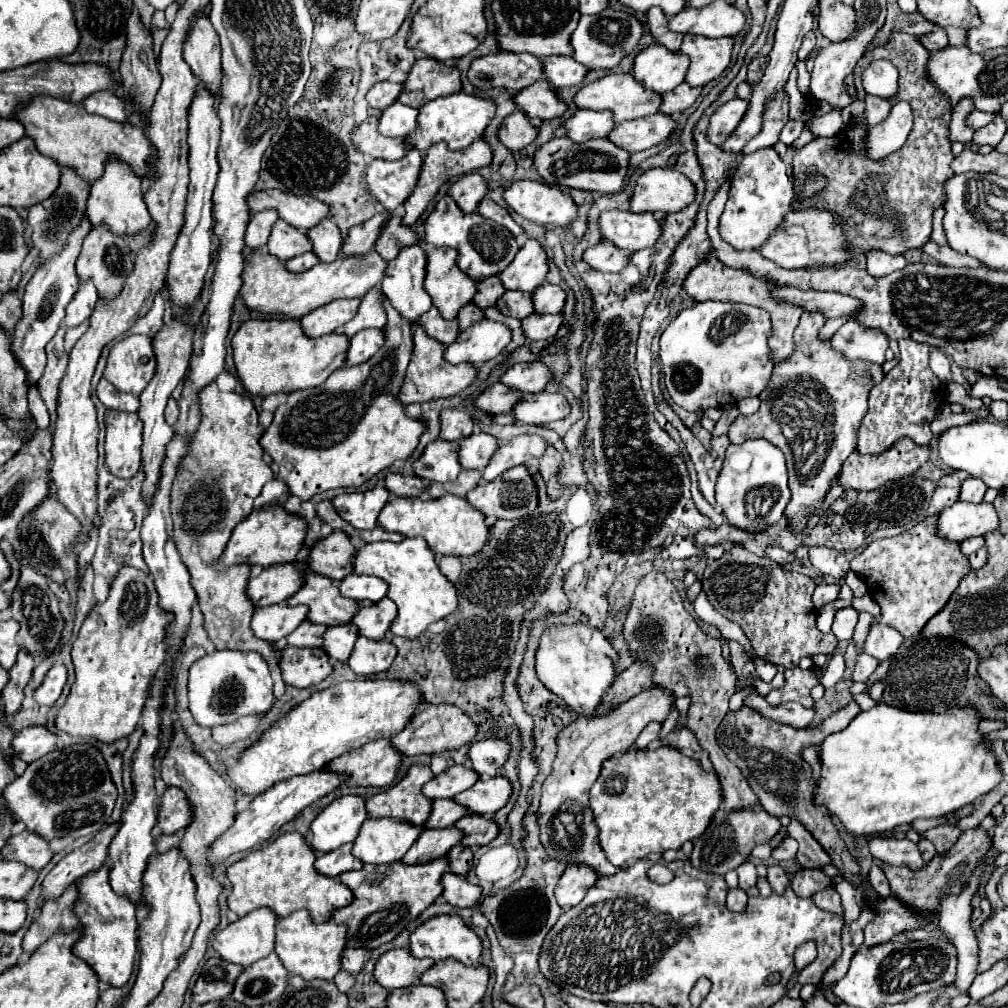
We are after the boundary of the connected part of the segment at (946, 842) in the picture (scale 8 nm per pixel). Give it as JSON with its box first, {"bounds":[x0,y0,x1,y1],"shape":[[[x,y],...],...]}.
{"bounds":[922,824,960,854],"shape":[[[942,824],[942,826],[938,826],[938,828],[926,830],[922,836],[934,842],[938,854],[944,854],[944,852],[950,850],[952,844],[956,842],[956,838],[960,836],[960,830],[956,830],[956,826],[952,826],[952,824]]]}

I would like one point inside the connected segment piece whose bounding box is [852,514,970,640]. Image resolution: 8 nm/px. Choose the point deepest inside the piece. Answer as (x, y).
(912, 575)

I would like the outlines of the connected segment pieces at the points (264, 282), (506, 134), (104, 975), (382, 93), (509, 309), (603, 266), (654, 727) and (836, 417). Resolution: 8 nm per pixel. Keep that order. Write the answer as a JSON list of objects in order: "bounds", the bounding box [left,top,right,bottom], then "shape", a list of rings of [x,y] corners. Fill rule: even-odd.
[{"bounds":[240,250,386,318],"shape":[[[258,250],[244,252],[244,272],[242,272],[242,290],[240,298],[250,310],[262,314],[282,314],[284,318],[302,318],[308,312],[338,300],[338,298],[362,298],[370,288],[374,288],[384,276],[386,260],[378,254],[364,254],[364,258],[338,258],[330,264],[316,264],[304,274],[292,274],[284,270],[284,264],[272,256]]]},{"bounds":[498,110,538,152],"shape":[[[520,110],[508,114],[498,128],[498,140],[512,152],[524,150],[528,144],[536,140],[536,136],[538,136],[538,128],[532,126],[528,118],[520,114]]]},{"bounds":[72,864,138,986],"shape":[[[102,864],[100,868],[84,874],[76,880],[78,900],[74,902],[74,914],[80,920],[82,936],[72,946],[72,952],[88,962],[98,978],[110,986],[124,986],[134,968],[136,940],[138,940],[138,922],[134,904],[124,896],[116,894],[108,882],[110,866]]]},{"bounds":[366,82,400,110],"shape":[[[376,82],[368,94],[366,94],[366,100],[372,108],[376,110],[386,110],[392,102],[396,102],[400,94],[400,84],[394,84],[394,82]]]},{"bounds":[496,290,532,318],"shape":[[[508,290],[504,292],[498,302],[496,308],[504,314],[504,316],[512,316],[512,318],[526,318],[528,314],[532,314],[532,294],[524,294],[518,290]]]},{"bounds":[582,242,628,272],"shape":[[[600,242],[596,246],[586,248],[586,252],[582,254],[582,260],[598,272],[618,272],[628,264],[628,254],[624,254],[622,250],[616,250],[616,246],[612,246],[610,242]]]},{"bounds":[636,722,660,748],"shape":[[[652,722],[652,724],[648,724],[642,732],[640,732],[640,736],[636,738],[636,746],[638,748],[646,748],[652,740],[656,740],[658,738],[658,732],[660,732],[660,724],[658,722]]]},{"bounds":[728,312,874,534],"shape":[[[804,312],[804,314],[802,314],[802,318],[800,318],[800,324],[798,324],[798,328],[796,328],[796,354],[792,354],[792,358],[788,358],[788,360],[784,360],[784,362],[780,362],[780,364],[776,364],[776,366],[774,366],[774,372],[772,372],[772,378],[770,378],[770,382],[768,382],[768,386],[766,386],[766,390],[764,390],[764,394],[760,394],[760,400],[762,400],[762,406],[760,406],[760,410],[758,410],[758,412],[756,412],[756,414],[752,414],[752,416],[742,416],[742,418],[736,418],[736,420],[734,420],[734,422],[732,422],[732,426],[730,426],[730,430],[728,430],[728,438],[730,438],[730,442],[732,442],[732,444],[742,444],[742,442],[746,442],[746,440],[750,440],[750,438],[764,438],[764,440],[768,440],[768,442],[770,442],[770,444],[774,444],[774,446],[776,446],[776,448],[780,448],[780,450],[782,450],[782,452],[784,452],[784,456],[786,456],[786,468],[788,468],[788,488],[790,488],[790,502],[788,502],[788,506],[786,506],[786,510],[784,510],[784,518],[786,518],[786,520],[788,520],[788,528],[790,528],[790,532],[794,532],[794,534],[800,534],[800,532],[806,532],[806,524],[808,524],[808,520],[810,520],[810,516],[812,516],[812,514],[820,514],[820,512],[822,512],[822,504],[824,504],[824,498],[826,498],[826,494],[828,494],[828,490],[830,490],[830,482],[832,482],[832,480],[834,480],[834,478],[836,478],[836,474],[840,474],[840,466],[842,466],[842,464],[844,464],[844,460],[846,460],[846,458],[848,458],[848,456],[850,456],[850,454],[852,454],[852,452],[854,452],[854,450],[856,450],[856,432],[858,432],[858,426],[860,426],[860,420],[862,420],[862,418],[864,418],[864,414],[866,414],[866,402],[868,402],[868,390],[870,390],[870,386],[872,386],[872,384],[870,384],[870,376],[872,376],[872,374],[874,374],[874,370],[872,370],[872,366],[866,366],[866,364],[864,364],[864,368],[858,368],[858,364],[860,364],[860,362],[854,362],[854,374],[852,374],[852,362],[850,362],[850,360],[846,360],[846,358],[844,358],[844,356],[842,356],[842,354],[838,354],[838,352],[836,352],[836,350],[832,350],[832,346],[830,346],[830,344],[828,344],[828,342],[820,342],[820,340],[818,340],[818,330],[820,330],[820,328],[822,328],[822,326],[824,326],[824,322],[826,322],[826,318],[824,318],[824,316],[822,316],[822,314],[818,314],[818,312]],[[856,368],[858,368],[858,370],[860,370],[860,376],[864,376],[864,380],[868,380],[868,384],[860,384],[860,386],[868,386],[868,388],[856,388]]]}]

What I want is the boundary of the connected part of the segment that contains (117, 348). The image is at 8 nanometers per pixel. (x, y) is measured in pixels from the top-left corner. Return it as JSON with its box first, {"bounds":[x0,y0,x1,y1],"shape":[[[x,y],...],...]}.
{"bounds":[104,334,156,394],"shape":[[[134,334],[110,348],[104,378],[120,392],[140,394],[152,380],[156,358],[152,358],[152,342],[148,336]]]}

